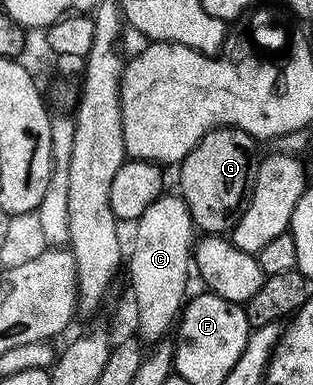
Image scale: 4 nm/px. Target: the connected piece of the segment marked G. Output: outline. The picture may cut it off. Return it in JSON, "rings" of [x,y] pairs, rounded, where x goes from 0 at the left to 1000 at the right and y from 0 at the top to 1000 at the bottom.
{"rings":[[[703,327],[658,343],[601,403],[569,426],[575,442],[572,512],[588,517],[613,564],[613,584],[629,600],[665,613],[728,613],[773,571],[786,530],[805,517],[805,491],[818,475],[821,361],[802,358],[754,327]]]}

